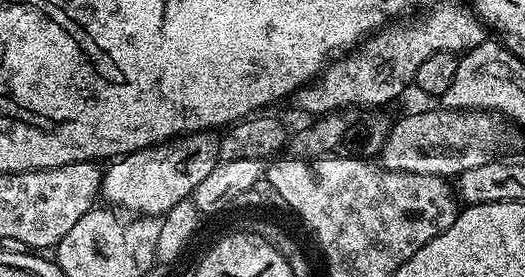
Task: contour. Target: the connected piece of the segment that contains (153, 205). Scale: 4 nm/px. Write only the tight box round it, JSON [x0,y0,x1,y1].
[102,131,220,218]

